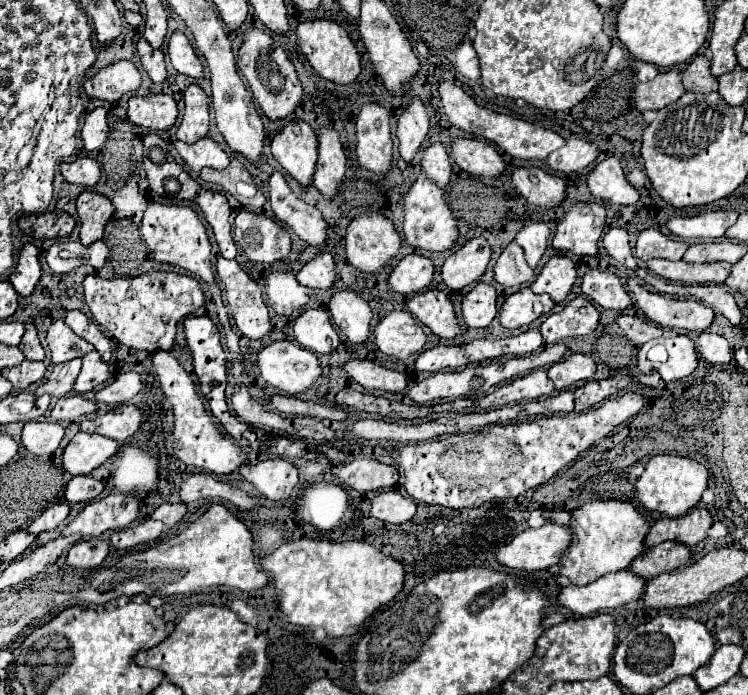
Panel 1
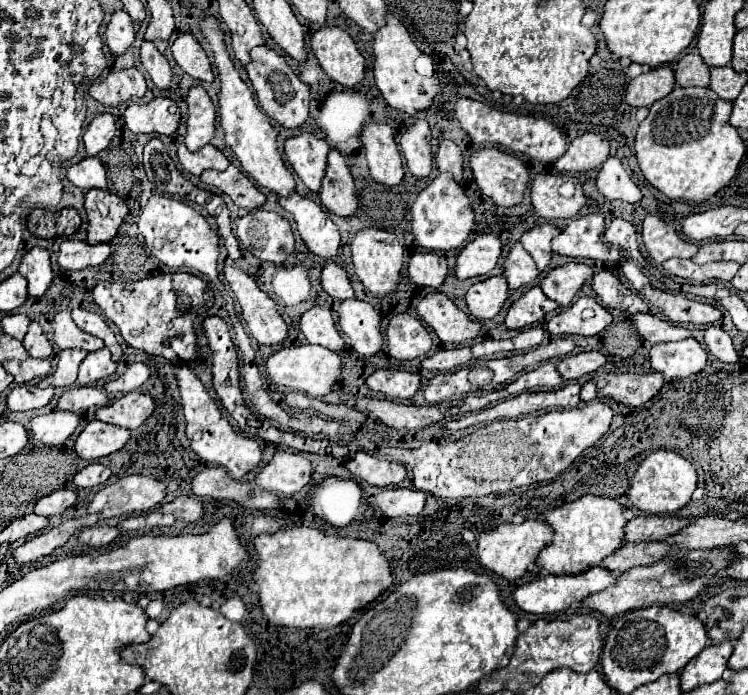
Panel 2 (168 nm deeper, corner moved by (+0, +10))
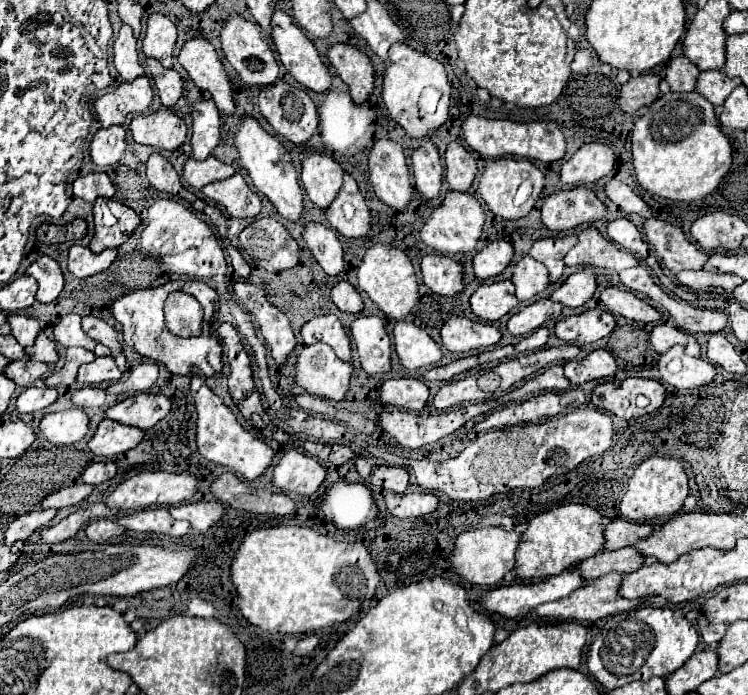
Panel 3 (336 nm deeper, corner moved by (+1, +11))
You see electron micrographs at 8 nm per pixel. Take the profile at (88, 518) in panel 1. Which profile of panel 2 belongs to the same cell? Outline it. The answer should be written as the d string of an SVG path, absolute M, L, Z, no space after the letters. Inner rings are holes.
M125 476L115 484L101 488L89 504L89 514L115 518L123 514L147 512L161 504L167 496L167 486L151 476Z

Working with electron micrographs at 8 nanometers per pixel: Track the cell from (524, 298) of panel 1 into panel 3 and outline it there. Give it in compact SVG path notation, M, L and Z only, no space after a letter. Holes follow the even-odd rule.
M538 299L530 305L526 305L522 311L514 313L508 321L508 331L512 335L526 335L540 327L548 319L558 319L562 311L562 305L550 299Z

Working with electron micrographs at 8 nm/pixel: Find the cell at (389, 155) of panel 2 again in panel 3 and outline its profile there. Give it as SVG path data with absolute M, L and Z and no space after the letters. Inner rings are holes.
M378 139L370 151L368 167L376 195L392 209L406 207L412 191L402 145L392 139Z

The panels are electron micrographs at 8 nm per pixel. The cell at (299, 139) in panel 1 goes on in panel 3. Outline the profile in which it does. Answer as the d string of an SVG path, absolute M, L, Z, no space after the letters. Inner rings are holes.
M312 153L302 161L302 185L308 199L326 209L342 187L342 167L322 153Z

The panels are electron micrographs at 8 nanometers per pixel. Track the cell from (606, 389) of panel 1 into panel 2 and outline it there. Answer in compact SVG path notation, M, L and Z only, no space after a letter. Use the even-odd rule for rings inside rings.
M597 374L583 384L581 400L591 402L595 398L611 398L629 408L639 408L649 402L663 386L663 376L651 374Z

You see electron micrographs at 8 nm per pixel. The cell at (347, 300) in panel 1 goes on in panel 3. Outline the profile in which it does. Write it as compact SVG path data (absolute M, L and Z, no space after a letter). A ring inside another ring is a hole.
M356 315L350 327L360 365L368 375L390 371L390 337L378 315Z

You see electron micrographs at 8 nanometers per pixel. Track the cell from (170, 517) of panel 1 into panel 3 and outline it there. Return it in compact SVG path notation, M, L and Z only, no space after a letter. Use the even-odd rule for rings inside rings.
M198 501L198 503L184 503L184 505L172 505L168 507L172 517L186 519L194 529L208 531L224 513L222 503L218 501Z

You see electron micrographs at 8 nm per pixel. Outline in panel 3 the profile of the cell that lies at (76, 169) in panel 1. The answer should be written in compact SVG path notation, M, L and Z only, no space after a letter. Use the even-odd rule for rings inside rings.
M88 173L74 181L74 195L84 201L90 201L90 203L94 203L96 197L112 199L114 185L106 173Z

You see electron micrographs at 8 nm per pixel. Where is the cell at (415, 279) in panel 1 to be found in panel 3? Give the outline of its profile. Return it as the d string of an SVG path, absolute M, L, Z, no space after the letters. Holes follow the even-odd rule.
M426 255L420 263L422 281L428 289L438 295L450 297L464 289L462 283L462 265L446 255Z

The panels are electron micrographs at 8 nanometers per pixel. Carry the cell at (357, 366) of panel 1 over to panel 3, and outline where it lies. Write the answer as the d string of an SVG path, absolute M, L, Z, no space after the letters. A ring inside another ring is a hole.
M388 379L380 385L380 401L406 411L422 411L428 401L428 387L422 379Z

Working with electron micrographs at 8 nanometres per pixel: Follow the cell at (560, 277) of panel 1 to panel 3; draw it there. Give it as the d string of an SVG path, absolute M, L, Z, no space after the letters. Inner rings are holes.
M580 267L576 273L566 277L566 281L556 287L548 299L558 301L566 307L580 307L584 305L596 289L596 275L592 267Z

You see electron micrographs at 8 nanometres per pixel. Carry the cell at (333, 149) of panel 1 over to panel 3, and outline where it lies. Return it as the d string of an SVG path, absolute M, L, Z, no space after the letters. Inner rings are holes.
M344 173L344 185L332 205L328 205L326 219L344 237L364 237L368 233L370 211L350 173Z

